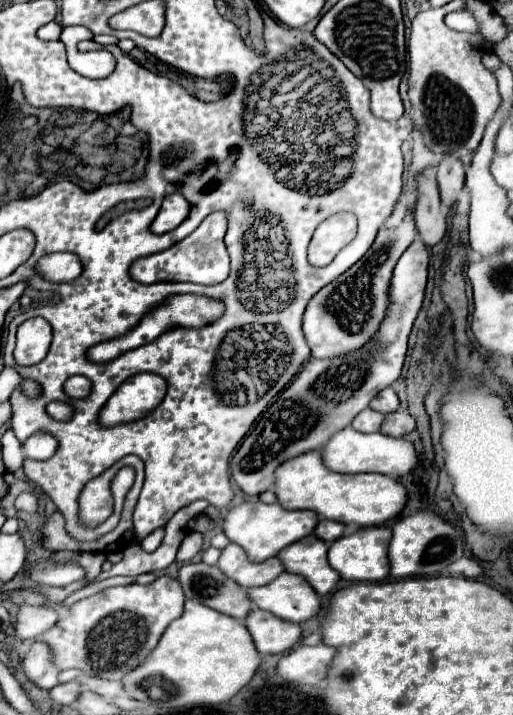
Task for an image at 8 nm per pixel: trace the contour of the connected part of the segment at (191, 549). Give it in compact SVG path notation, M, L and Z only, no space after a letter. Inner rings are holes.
M190 532L190 534L184 538L184 542L182 542L180 550L178 550L176 560L178 560L178 562L188 562L192 556L196 556L196 554L200 552L200 548L202 548L202 540L204 540L202 534Z

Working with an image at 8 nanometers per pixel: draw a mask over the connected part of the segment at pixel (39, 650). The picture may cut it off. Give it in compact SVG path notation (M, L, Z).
M34 642L30 652L24 658L24 672L26 676L40 688L54 688L58 684L58 674L54 662L52 662L52 650L44 642Z

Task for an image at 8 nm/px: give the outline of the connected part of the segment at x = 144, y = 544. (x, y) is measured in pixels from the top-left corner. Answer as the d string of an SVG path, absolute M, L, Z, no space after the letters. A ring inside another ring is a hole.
M158 528L158 530L154 530L150 536L146 536L144 540L140 540L138 546L140 546L144 552L154 552L154 550L160 546L162 538L164 538L164 528Z

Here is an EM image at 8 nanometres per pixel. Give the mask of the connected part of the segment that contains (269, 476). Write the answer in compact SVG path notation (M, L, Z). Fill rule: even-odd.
M412 242L400 256L390 286L388 286L388 308L378 332L360 350L352 354L340 354L336 358L310 358L296 374L292 384L284 388L274 402L260 414L254 428L238 446L230 460L232 478L248 496L258 496L274 484L274 470L280 462L294 458L302 452L324 446L332 434L346 428L370 400L390 386L402 370L408 334L418 316L424 300L424 288L428 278L428 250L422 242Z

